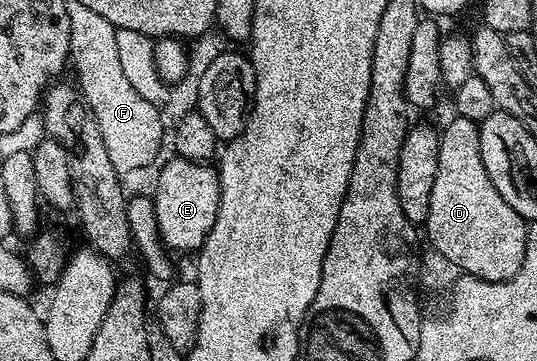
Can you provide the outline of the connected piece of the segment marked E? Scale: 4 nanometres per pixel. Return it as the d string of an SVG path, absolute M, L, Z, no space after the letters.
M178 155L171 157L170 161L158 171L157 190L152 190L151 193L155 219L161 243L166 250L174 254L189 252L192 254L200 250L211 227L215 227L221 198L221 179L218 170L212 164L189 161Z

